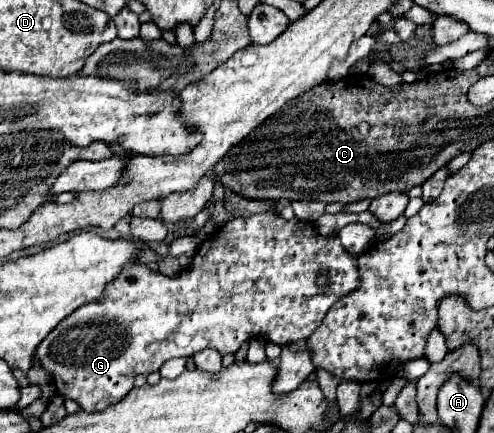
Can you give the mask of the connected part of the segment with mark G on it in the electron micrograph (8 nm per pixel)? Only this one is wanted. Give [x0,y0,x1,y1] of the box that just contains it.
[32,212,358,412]

